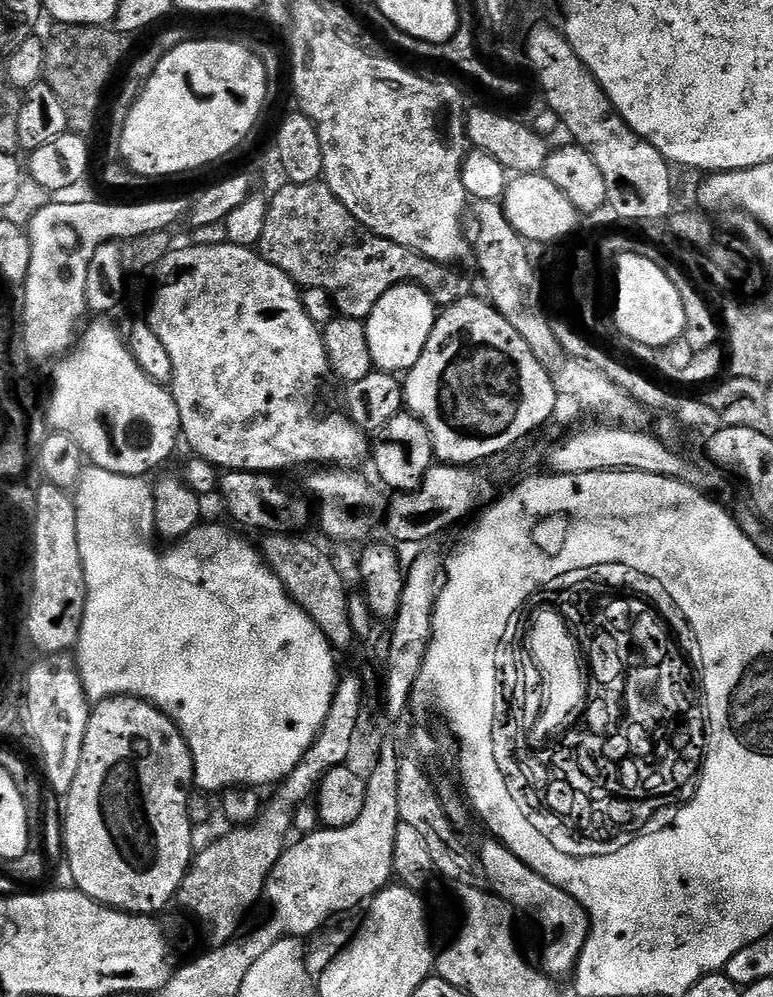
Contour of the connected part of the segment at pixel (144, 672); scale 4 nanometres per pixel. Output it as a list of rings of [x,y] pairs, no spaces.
[[[95,466],[85,467],[74,489],[76,502],[76,529],[78,530],[78,554],[84,567],[86,582],[86,606],[82,614],[80,636],[76,639],[74,659],[82,678],[82,686],[89,701],[108,700],[111,696],[137,696],[159,708],[180,727],[192,755],[192,775],[199,791],[220,794],[236,785],[259,786],[284,780],[298,766],[301,758],[315,742],[327,712],[331,708],[333,691],[337,685],[336,656],[332,644],[318,630],[314,618],[294,602],[294,598],[282,586],[275,572],[264,562],[257,545],[247,544],[240,536],[212,524],[209,528],[197,526],[189,536],[168,546],[165,552],[155,548],[156,493],[144,476],[123,476]]]

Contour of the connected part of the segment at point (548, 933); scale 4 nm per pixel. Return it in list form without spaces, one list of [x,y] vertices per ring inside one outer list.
[[[488,838],[480,852],[478,848],[478,863],[487,887],[536,927],[536,932],[544,943],[538,961],[539,967],[553,978],[561,978],[567,972],[569,975],[579,962],[580,952],[588,937],[590,921],[587,910],[567,888],[555,885],[554,882],[546,882],[542,874],[530,870],[530,866],[519,860],[512,849],[495,838]]]

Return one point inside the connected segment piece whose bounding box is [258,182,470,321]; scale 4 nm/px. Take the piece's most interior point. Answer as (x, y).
(309, 234)

